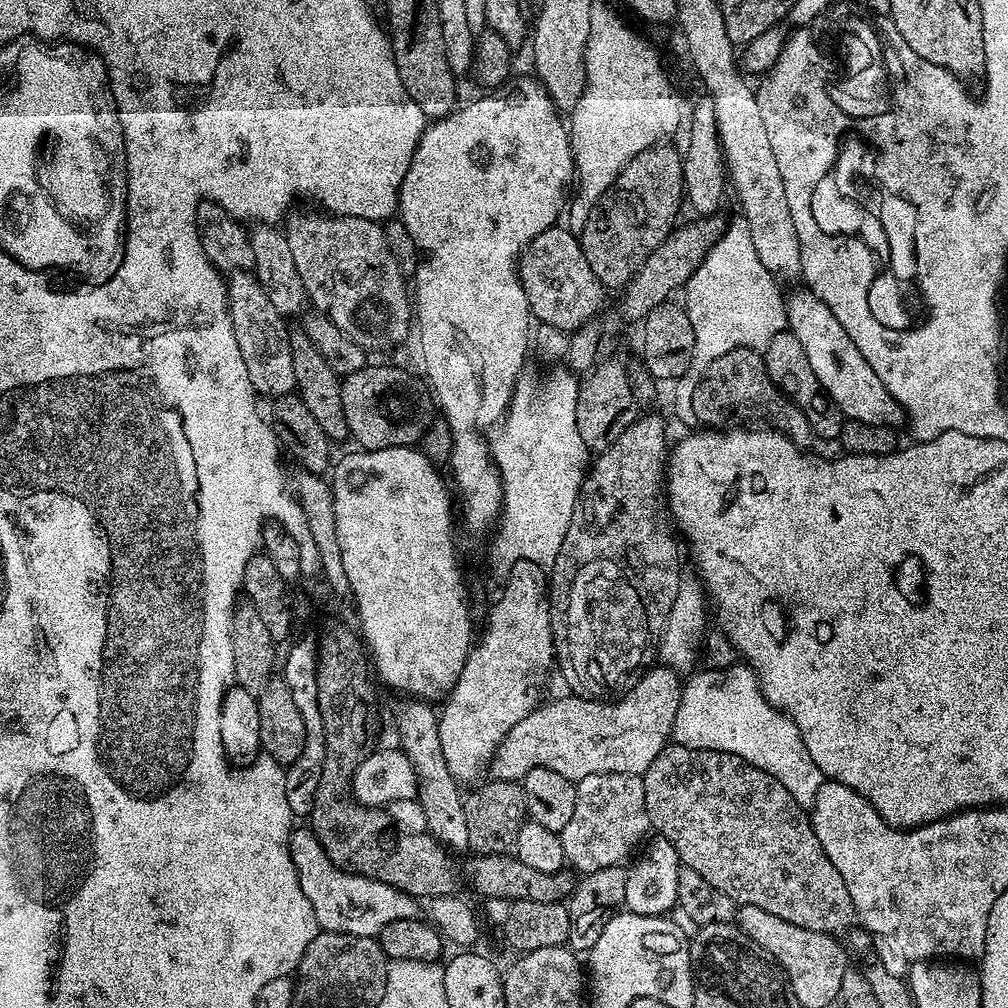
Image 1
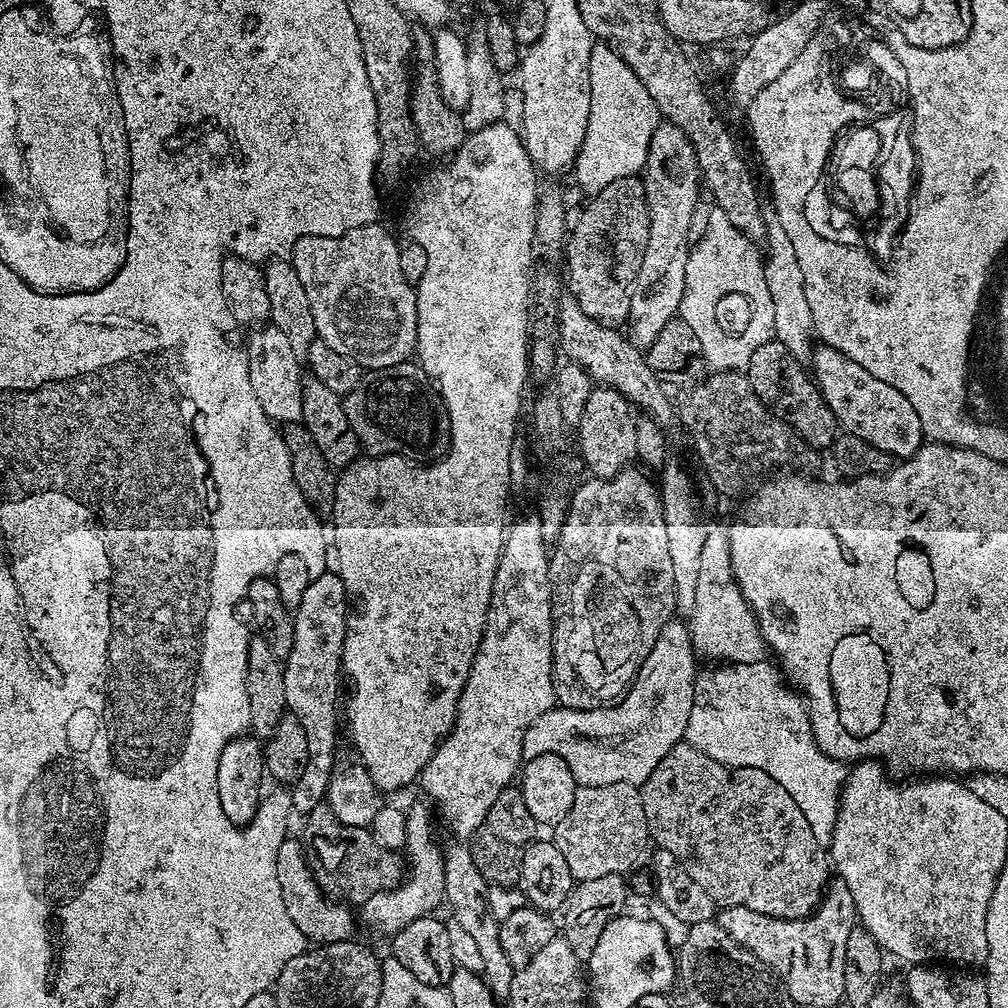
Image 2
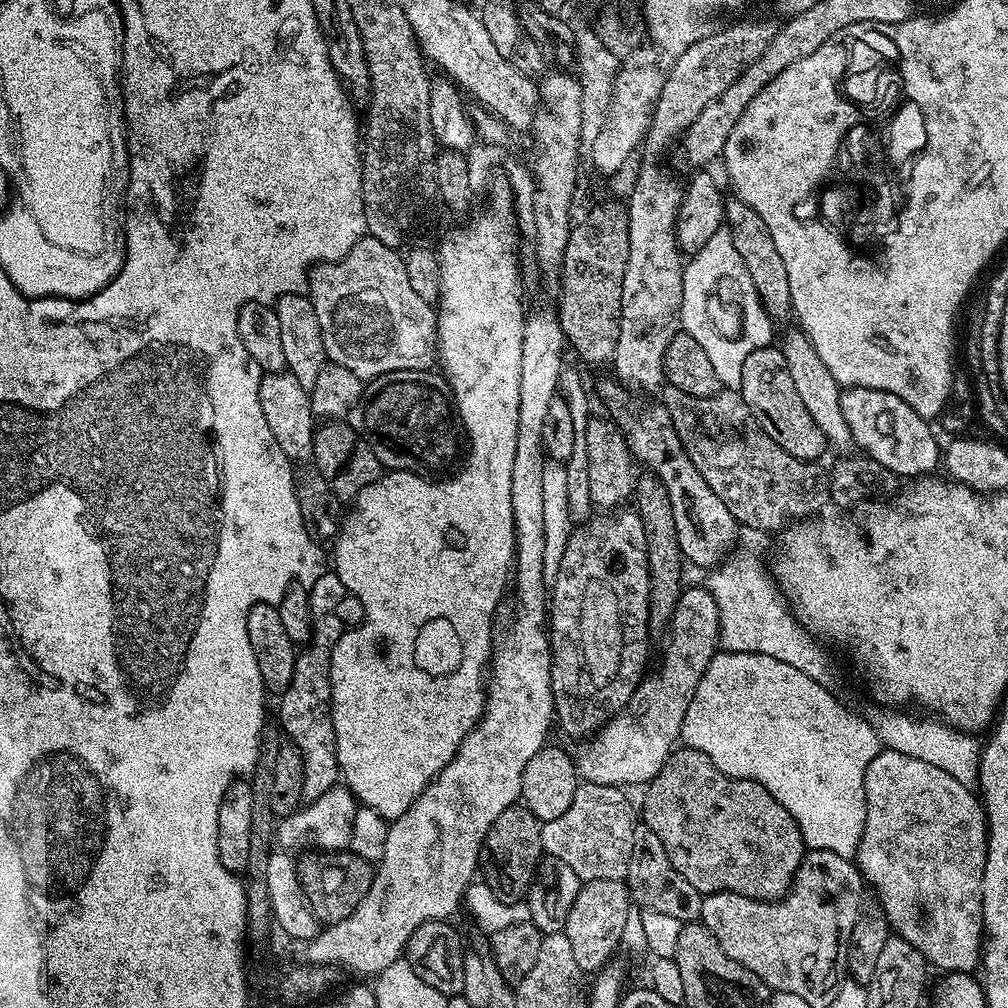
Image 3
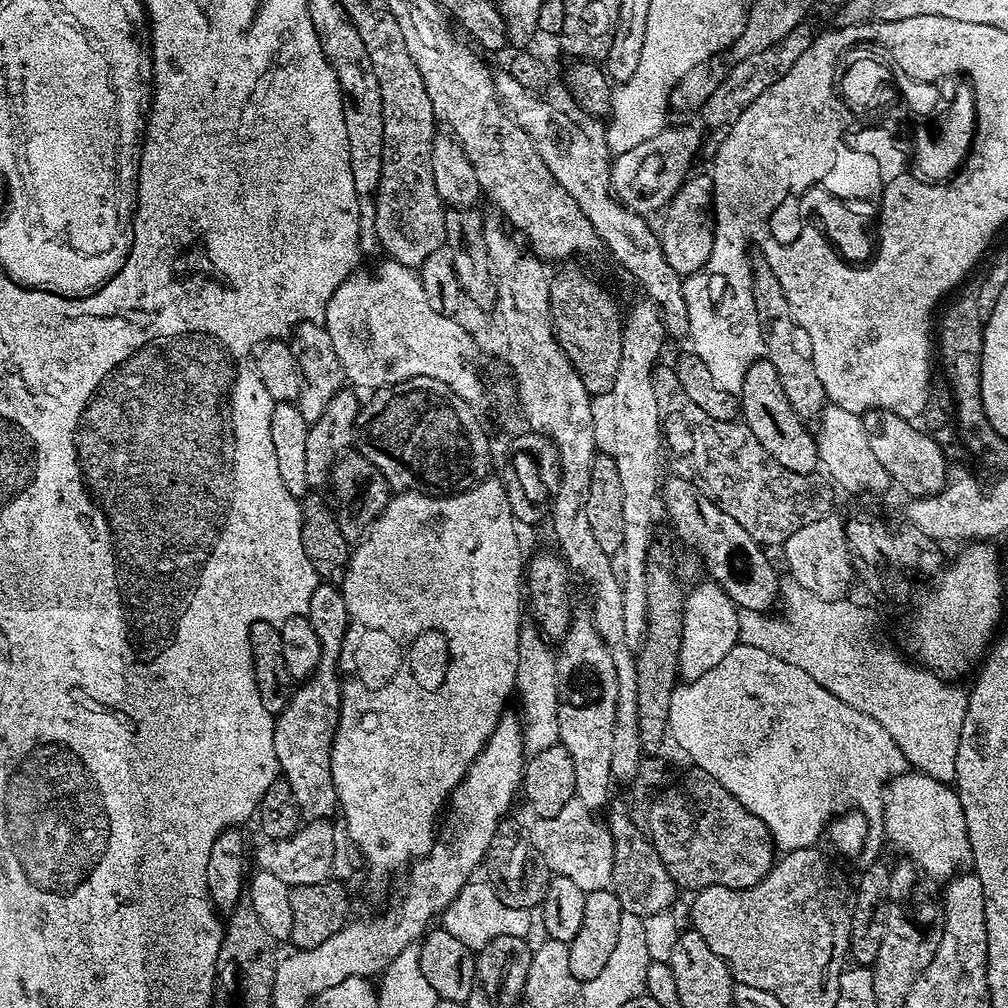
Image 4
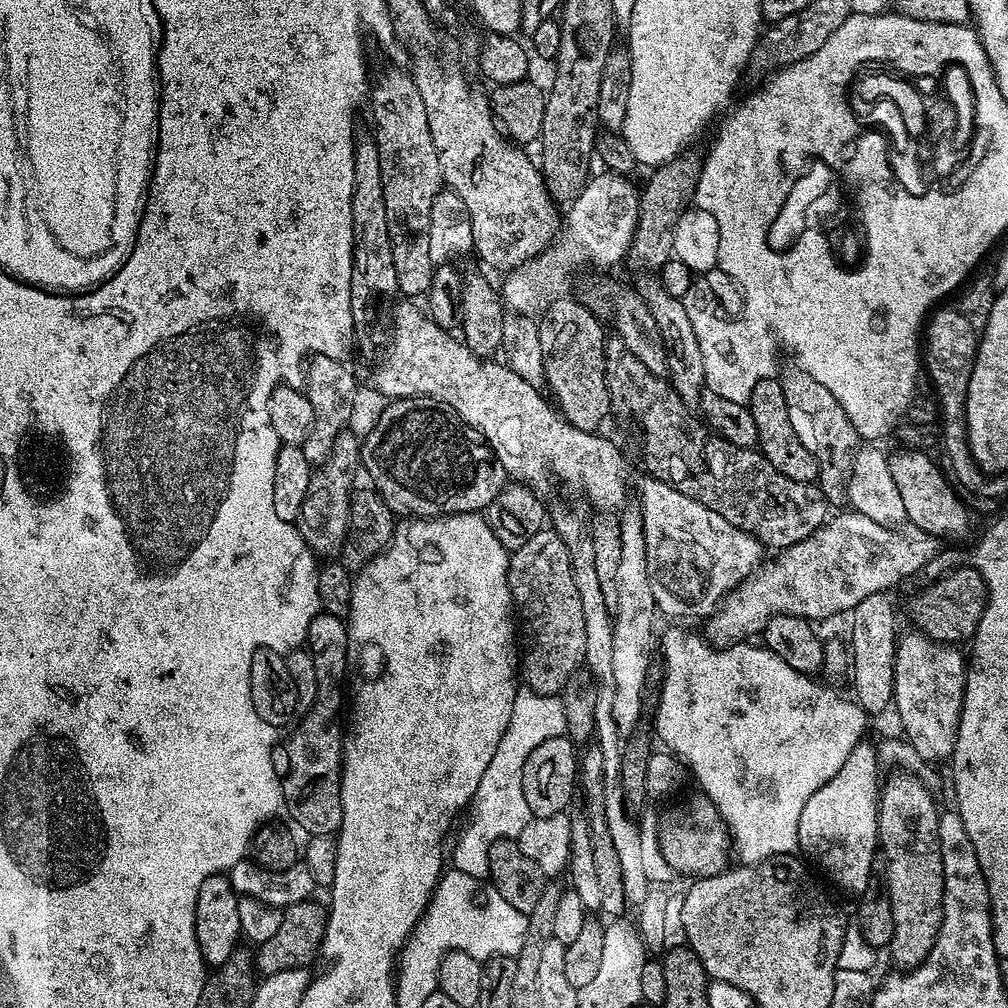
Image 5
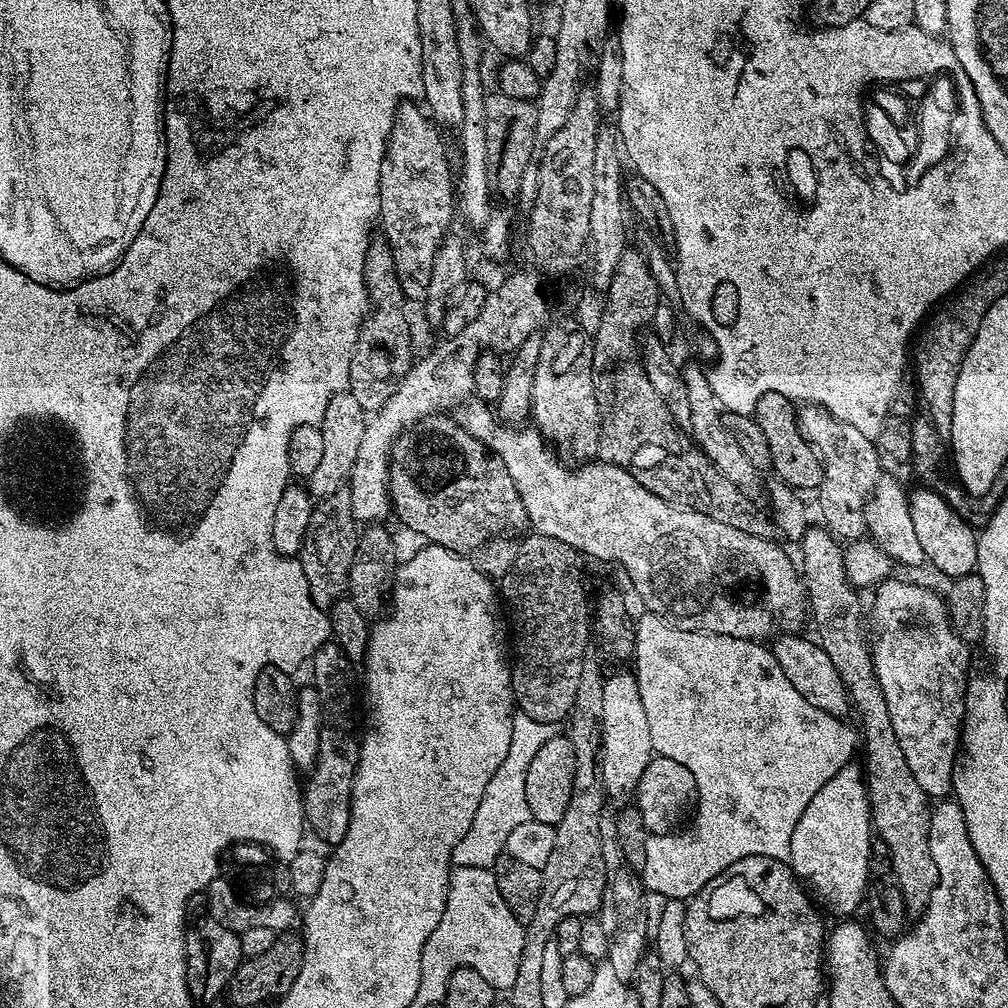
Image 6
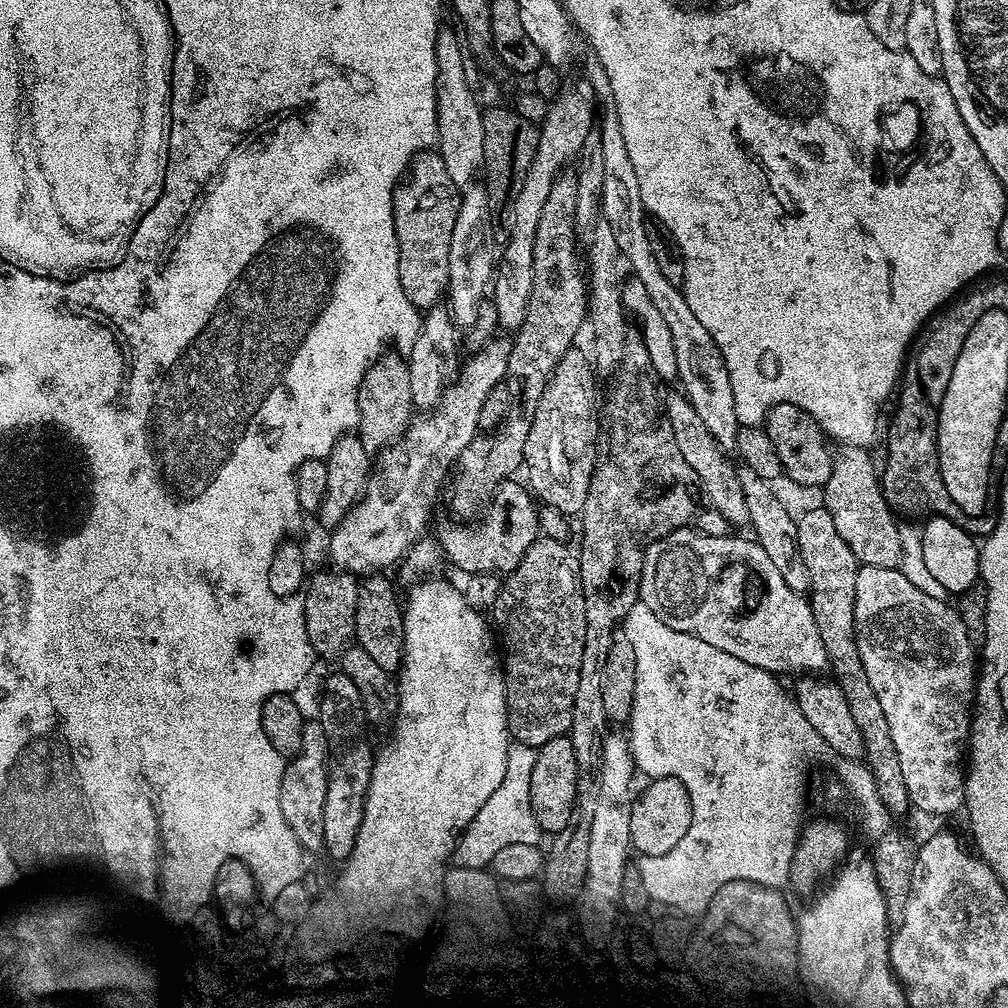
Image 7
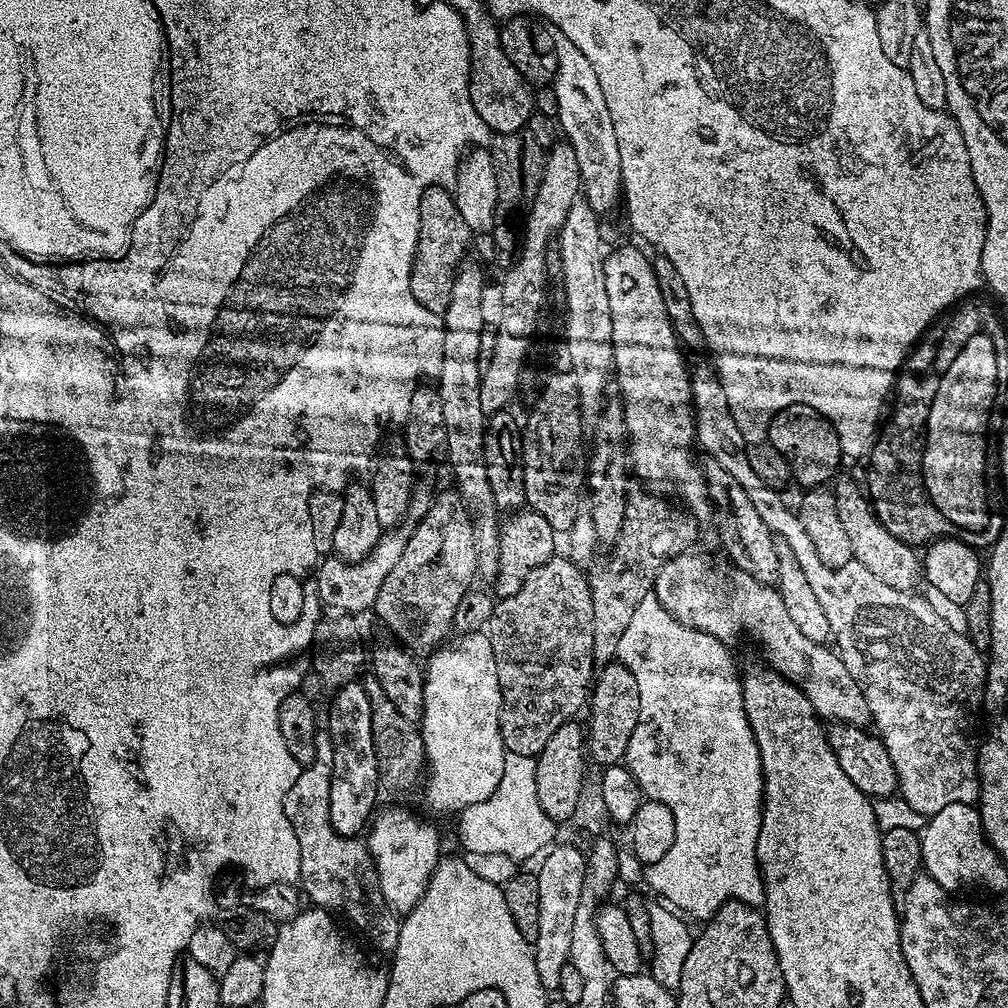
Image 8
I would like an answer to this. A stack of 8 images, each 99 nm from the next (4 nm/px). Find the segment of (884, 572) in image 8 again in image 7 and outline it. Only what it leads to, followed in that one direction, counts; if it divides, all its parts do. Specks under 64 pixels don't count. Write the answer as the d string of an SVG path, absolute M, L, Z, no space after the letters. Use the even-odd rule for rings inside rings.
M849 444L835 449L830 478L822 489L824 495L822 504L834 518L838 534L842 534L846 546L854 550L856 559L861 565L895 568L900 563L903 548L900 537L901 525L896 524L897 517L886 502L884 492L880 488L878 464L876 468L870 453L868 448Z

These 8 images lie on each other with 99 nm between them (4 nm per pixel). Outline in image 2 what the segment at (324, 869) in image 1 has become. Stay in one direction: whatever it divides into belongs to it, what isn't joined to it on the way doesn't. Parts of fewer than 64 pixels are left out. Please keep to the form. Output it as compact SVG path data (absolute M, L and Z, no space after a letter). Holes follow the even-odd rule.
M286 838L282 846L278 846L276 869L278 886L282 886L282 902L286 902L286 914L290 914L290 922L294 922L298 930L302 930L305 941L319 946L353 939L352 931L356 928L356 920L352 917L353 909L325 896L324 891L316 885L316 879L308 869L303 843L299 839Z

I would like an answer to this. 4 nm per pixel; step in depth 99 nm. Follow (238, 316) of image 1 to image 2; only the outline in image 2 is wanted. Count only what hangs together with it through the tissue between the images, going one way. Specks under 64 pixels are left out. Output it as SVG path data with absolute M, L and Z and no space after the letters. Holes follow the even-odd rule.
M260 326L252 332L246 339L246 351L248 353L248 369L250 370L250 387L254 390L254 398L258 398L258 406L267 414L269 420L277 425L298 424L302 421L302 360L296 355L293 347L290 346L289 339L273 326Z

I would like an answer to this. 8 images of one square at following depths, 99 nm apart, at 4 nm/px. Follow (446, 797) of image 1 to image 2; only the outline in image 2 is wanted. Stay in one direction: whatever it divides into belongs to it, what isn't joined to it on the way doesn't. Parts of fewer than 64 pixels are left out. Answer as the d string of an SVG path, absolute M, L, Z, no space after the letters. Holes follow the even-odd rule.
M462 842L452 843L456 844L452 844L448 848L446 846L443 849L443 890L445 905L447 906L448 904L452 912L451 919L453 920L453 923L463 927L463 929L465 929L465 931L473 937L474 943L477 944L477 949L479 953L481 953L482 957L483 970L481 975L484 982L487 984L487 988L491 990L495 997L506 998L510 992L510 983L513 982L515 968L510 966L510 962L507 961L506 954L503 953L499 921L493 917L489 910L489 904L487 902L489 884L484 878L482 878L481 871L478 870L477 866L475 866L471 849Z

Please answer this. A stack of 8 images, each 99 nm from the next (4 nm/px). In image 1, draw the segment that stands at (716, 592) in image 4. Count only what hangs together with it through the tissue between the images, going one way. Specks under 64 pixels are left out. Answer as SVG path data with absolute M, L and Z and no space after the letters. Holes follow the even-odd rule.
M667 666L659 667L649 667L632 692L613 704L575 694L541 703L496 748L491 779L520 782L535 768L549 768L573 782L594 774L643 774L669 743L680 705L681 677Z

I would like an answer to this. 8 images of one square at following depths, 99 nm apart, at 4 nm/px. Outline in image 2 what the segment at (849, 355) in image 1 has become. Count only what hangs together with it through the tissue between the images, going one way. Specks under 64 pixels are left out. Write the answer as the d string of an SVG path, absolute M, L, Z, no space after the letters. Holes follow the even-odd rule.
M827 346L817 347L812 353L810 368L826 406L847 435L862 438L862 442L878 446L878 450L889 452L893 458L912 456L925 443L922 422L918 410L910 406L910 398L898 394L894 386L886 386L882 378L874 378L870 370L862 370L862 366L846 358L846 354Z

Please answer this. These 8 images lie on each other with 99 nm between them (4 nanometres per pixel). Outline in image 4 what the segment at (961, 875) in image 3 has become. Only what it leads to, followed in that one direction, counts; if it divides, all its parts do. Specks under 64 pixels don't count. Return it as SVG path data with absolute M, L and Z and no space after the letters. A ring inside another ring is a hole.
M908 770L891 781L884 801L884 836L901 852L901 857L911 860L930 878L955 877L972 859L959 794L951 783L930 778L924 772Z

